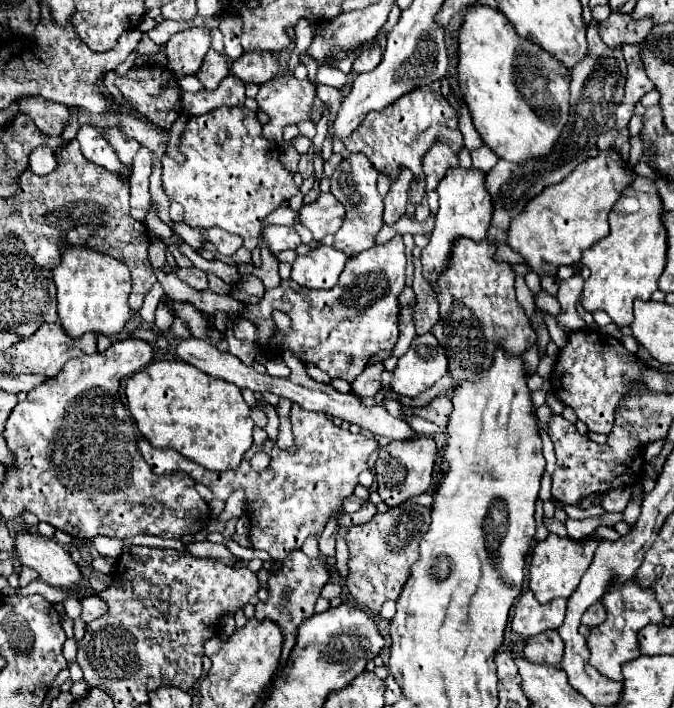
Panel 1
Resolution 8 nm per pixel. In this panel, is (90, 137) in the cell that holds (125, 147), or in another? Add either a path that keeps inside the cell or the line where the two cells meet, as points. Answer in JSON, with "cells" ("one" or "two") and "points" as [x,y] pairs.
{"cells":"two","points":[[104,134],[107,142],[111,143],[111,146],[113,146],[118,154],[119,160],[132,167]]}

